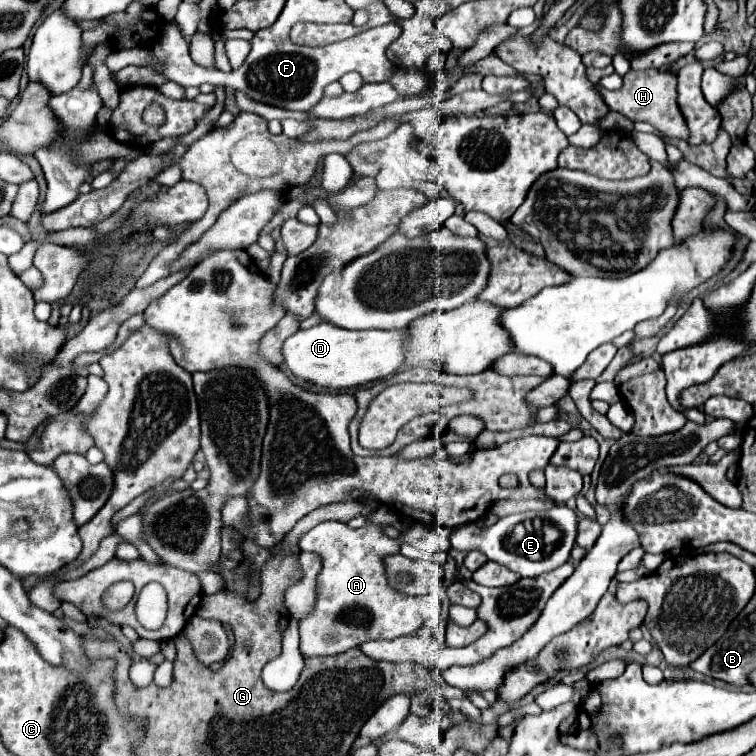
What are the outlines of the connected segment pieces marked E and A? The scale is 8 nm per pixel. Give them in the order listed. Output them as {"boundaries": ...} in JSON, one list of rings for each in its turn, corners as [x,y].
{"boundaries":[[[[554,504],[546,512],[510,514],[506,518],[500,518],[490,528],[480,528],[476,524],[458,526],[450,534],[450,546],[464,552],[480,550],[488,556],[488,560],[494,560],[522,576],[536,578],[548,570],[556,570],[556,566],[562,566],[570,560],[570,552],[576,544],[578,522],[580,518],[570,506]]],[[[382,504],[376,508],[376,514],[368,516],[370,526],[366,528],[352,530],[342,522],[322,522],[300,538],[300,550],[320,554],[324,564],[318,576],[316,608],[308,618],[300,620],[300,652],[304,656],[340,654],[366,640],[408,636],[422,626],[426,604],[420,610],[418,596],[404,596],[390,588],[382,564],[384,556],[400,552],[400,540],[388,538],[380,524],[392,524],[399,517],[393,508]]]]}

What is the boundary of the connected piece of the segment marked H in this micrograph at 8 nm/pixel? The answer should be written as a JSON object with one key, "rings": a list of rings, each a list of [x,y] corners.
{"rings":[[[656,68],[650,70],[630,70],[624,76],[624,84],[620,90],[604,90],[602,88],[602,96],[606,100],[606,104],[610,106],[610,110],[616,110],[620,114],[624,114],[630,120],[642,120],[652,124],[654,128],[658,128],[660,132],[664,132],[670,138],[680,138],[680,140],[688,140],[690,138],[690,130],[684,122],[684,114],[680,114],[680,106],[676,102],[676,74],[668,74],[668,72],[658,72]]]}

